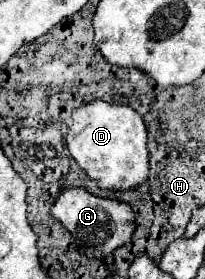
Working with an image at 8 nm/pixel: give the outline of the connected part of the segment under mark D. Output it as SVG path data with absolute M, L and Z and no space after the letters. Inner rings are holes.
M92 100L72 112L72 122L66 132L66 144L78 166L102 190L128 190L148 180L148 146L146 128L138 112L126 104Z

